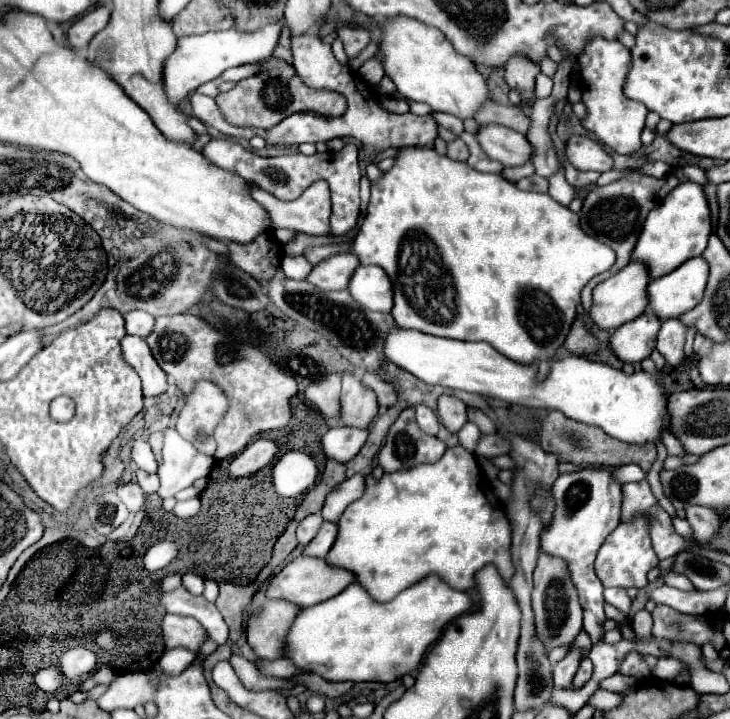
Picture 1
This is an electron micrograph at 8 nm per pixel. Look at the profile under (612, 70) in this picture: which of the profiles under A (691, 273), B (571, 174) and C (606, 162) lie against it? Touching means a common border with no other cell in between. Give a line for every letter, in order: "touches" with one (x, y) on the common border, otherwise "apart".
A: apart
B: apart
C: touches (602, 144)

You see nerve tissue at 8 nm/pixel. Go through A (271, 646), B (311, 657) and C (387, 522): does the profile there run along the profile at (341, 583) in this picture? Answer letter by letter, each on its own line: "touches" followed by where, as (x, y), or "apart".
A: touches (286, 600)
B: touches (331, 597)
C: touches (341, 567)

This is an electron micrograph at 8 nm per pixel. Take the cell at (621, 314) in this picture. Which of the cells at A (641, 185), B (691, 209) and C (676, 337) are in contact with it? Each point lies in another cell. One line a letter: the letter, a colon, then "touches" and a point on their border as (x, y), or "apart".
A: touches (603, 281)
B: touches (644, 264)
C: apart

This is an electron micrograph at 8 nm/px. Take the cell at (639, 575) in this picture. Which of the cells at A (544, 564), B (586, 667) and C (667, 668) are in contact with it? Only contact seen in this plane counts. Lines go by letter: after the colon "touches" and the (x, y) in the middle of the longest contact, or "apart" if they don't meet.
A: apart
B: apart
C: apart

